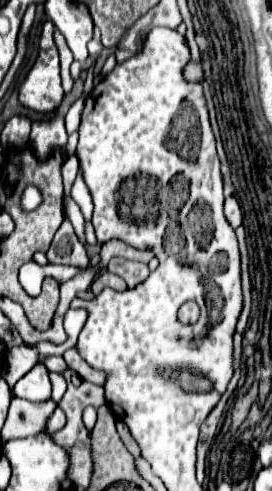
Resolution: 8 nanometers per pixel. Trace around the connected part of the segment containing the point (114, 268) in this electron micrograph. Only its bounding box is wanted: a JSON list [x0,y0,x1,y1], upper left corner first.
[108,258,150,288]

